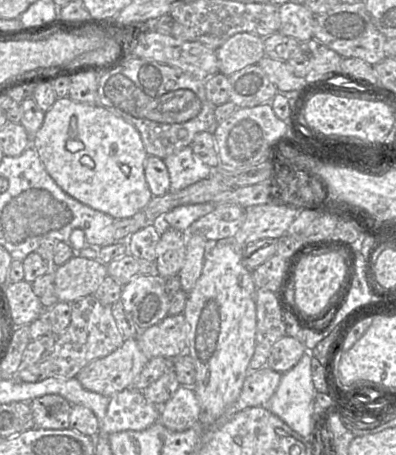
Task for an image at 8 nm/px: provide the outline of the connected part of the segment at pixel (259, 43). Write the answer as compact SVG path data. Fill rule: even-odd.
M242 32L231 36L216 50L219 73L226 76L253 64L265 56L264 38Z

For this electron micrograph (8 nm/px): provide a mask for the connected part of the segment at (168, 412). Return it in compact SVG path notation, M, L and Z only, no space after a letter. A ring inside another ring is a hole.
M182 386L161 407L159 422L171 431L185 431L198 423L200 406L193 387Z

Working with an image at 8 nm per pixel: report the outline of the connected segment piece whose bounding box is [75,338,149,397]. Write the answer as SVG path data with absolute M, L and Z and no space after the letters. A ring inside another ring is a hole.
M128 338L109 355L90 362L75 377L85 389L112 397L132 387L148 361L137 339Z

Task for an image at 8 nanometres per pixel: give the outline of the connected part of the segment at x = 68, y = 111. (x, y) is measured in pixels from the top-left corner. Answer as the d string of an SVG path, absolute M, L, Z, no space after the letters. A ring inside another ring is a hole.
M57 98L34 136L32 145L46 171L71 197L114 219L143 211L153 195L145 178L148 154L140 133L122 117L99 104Z

